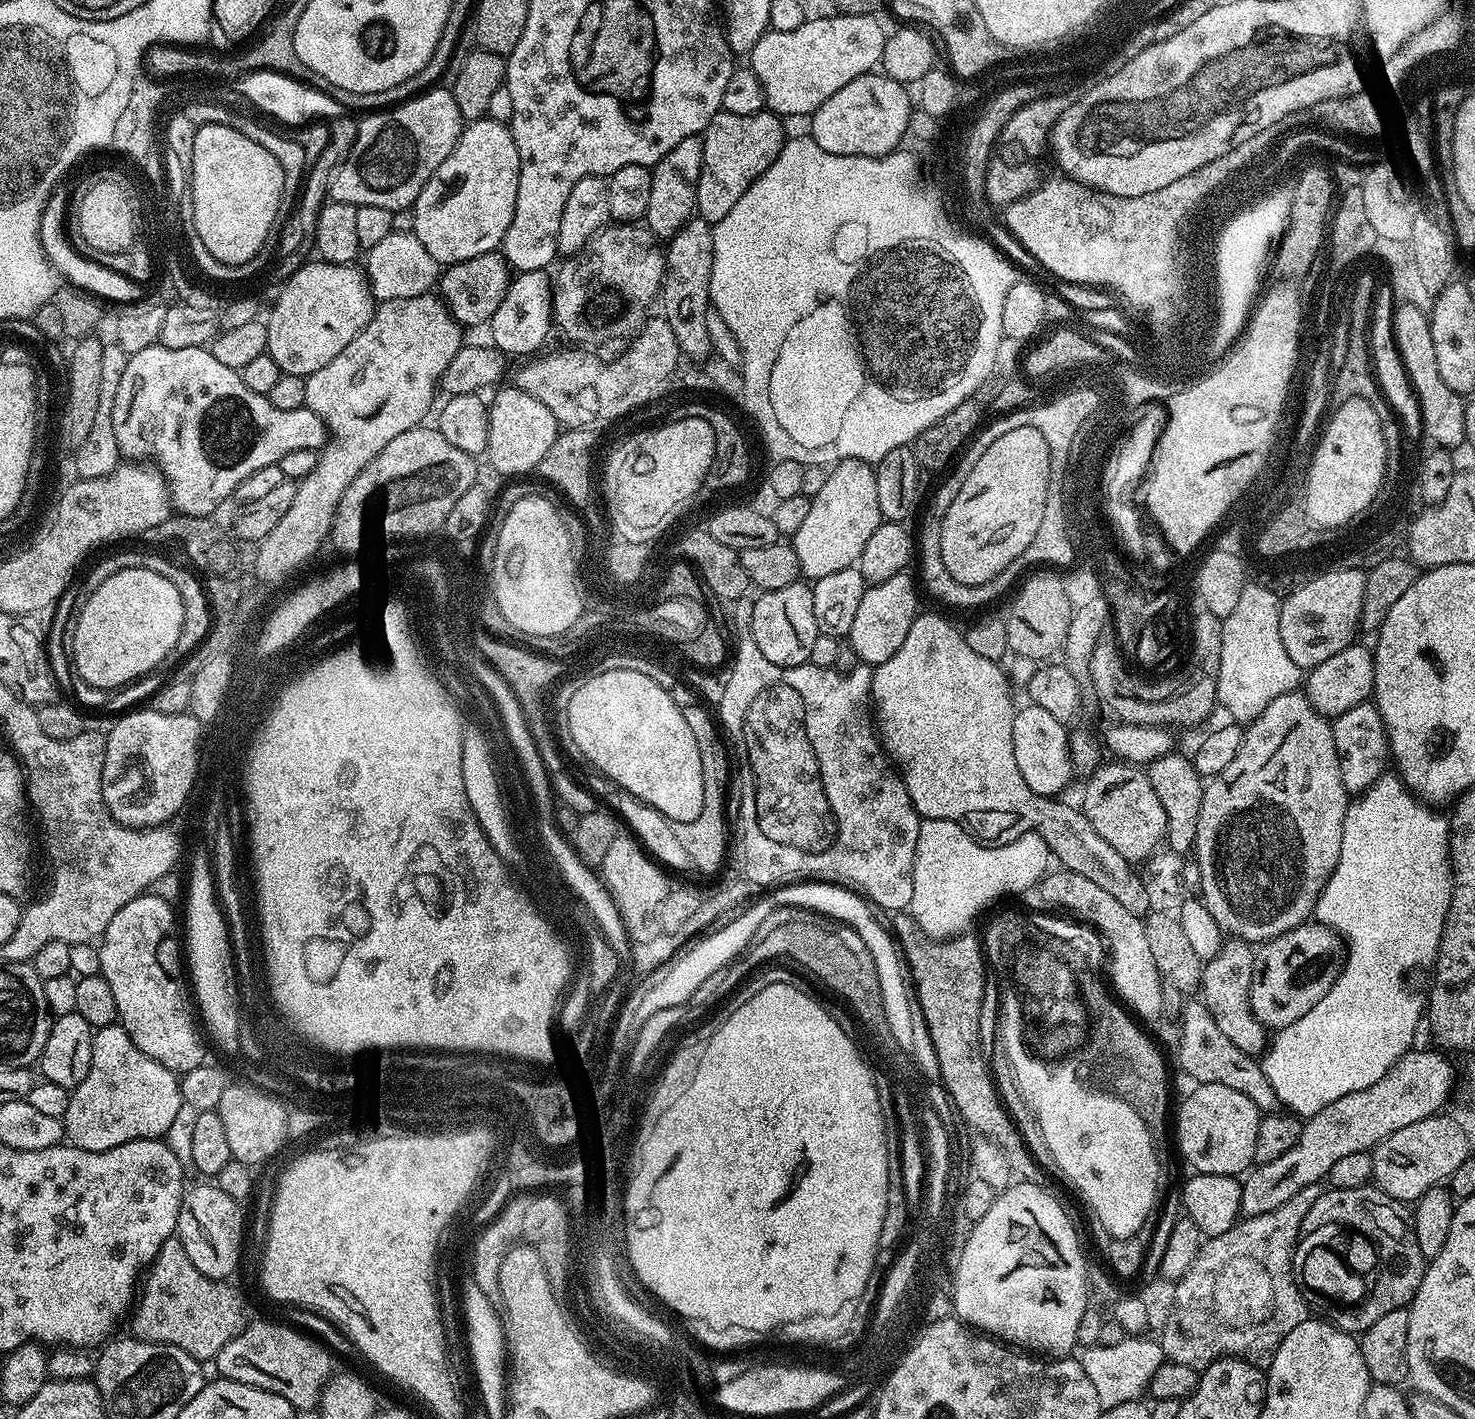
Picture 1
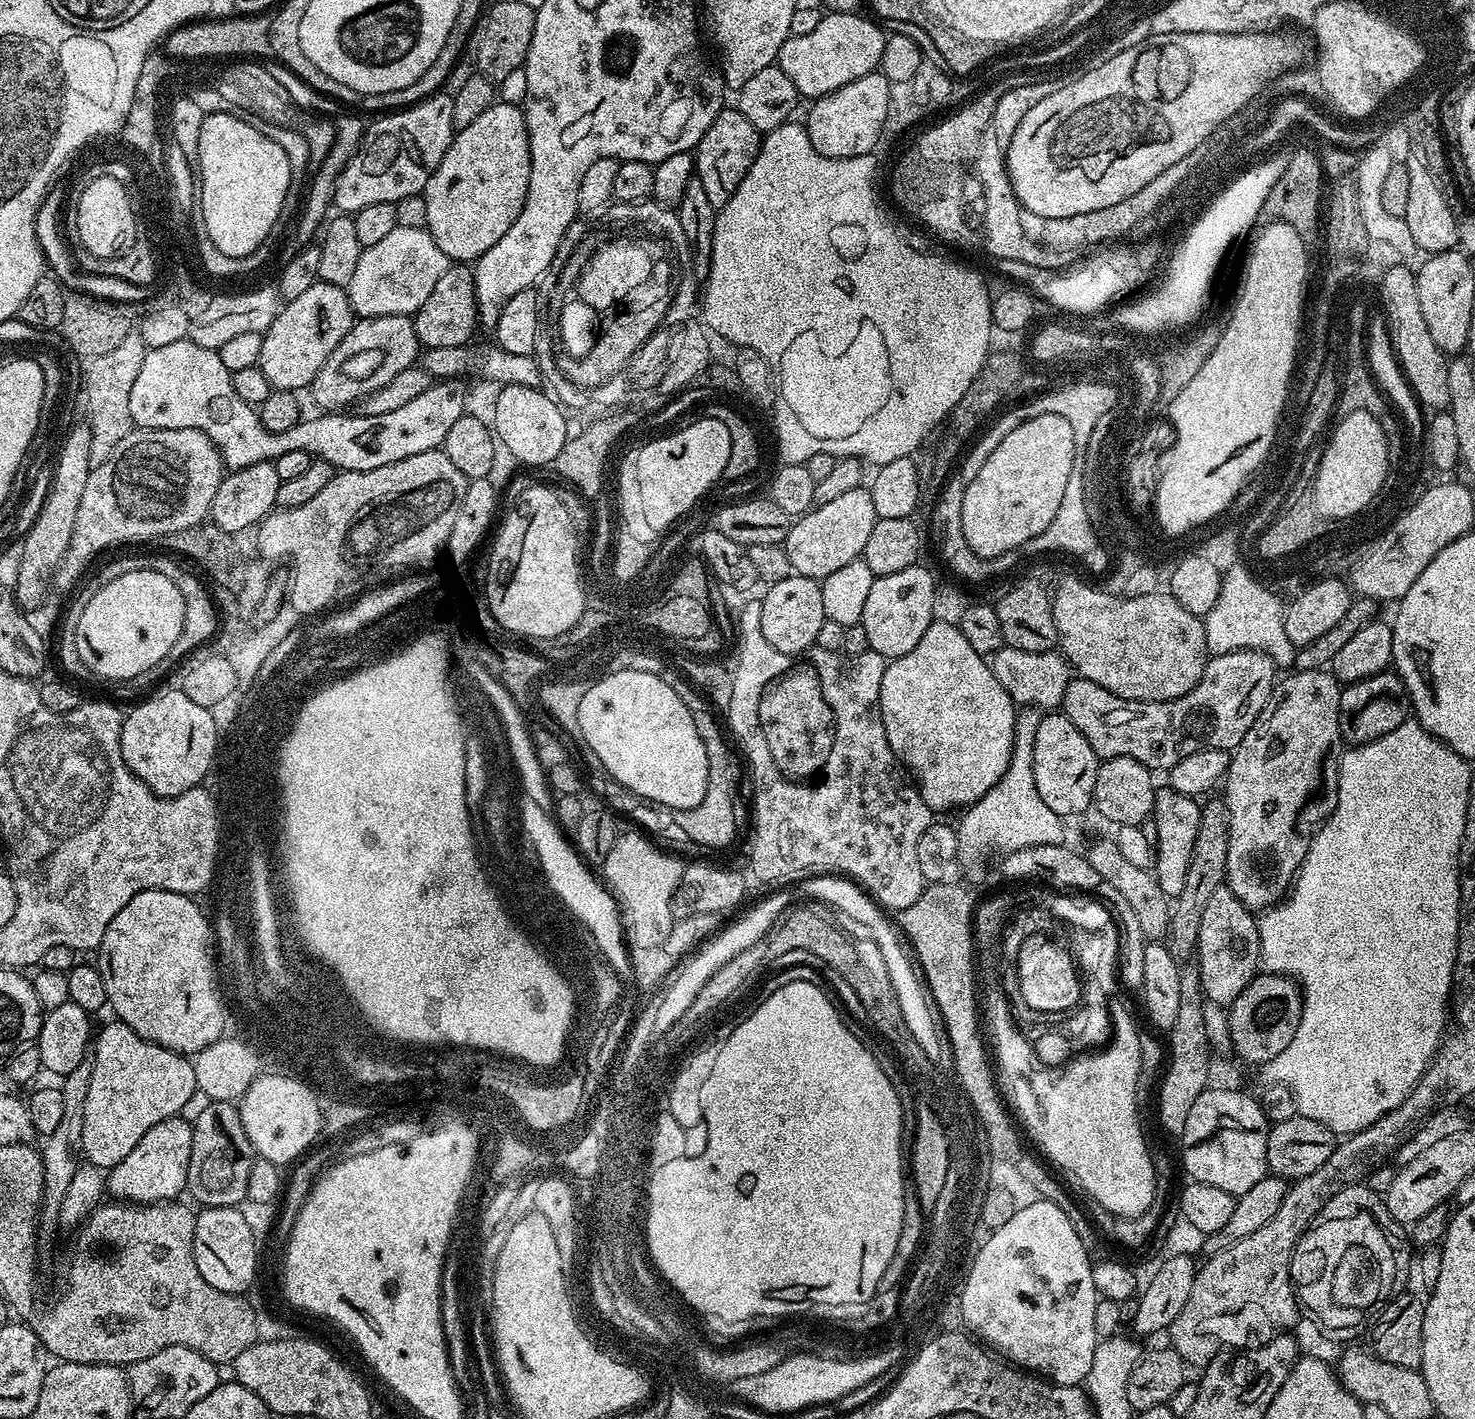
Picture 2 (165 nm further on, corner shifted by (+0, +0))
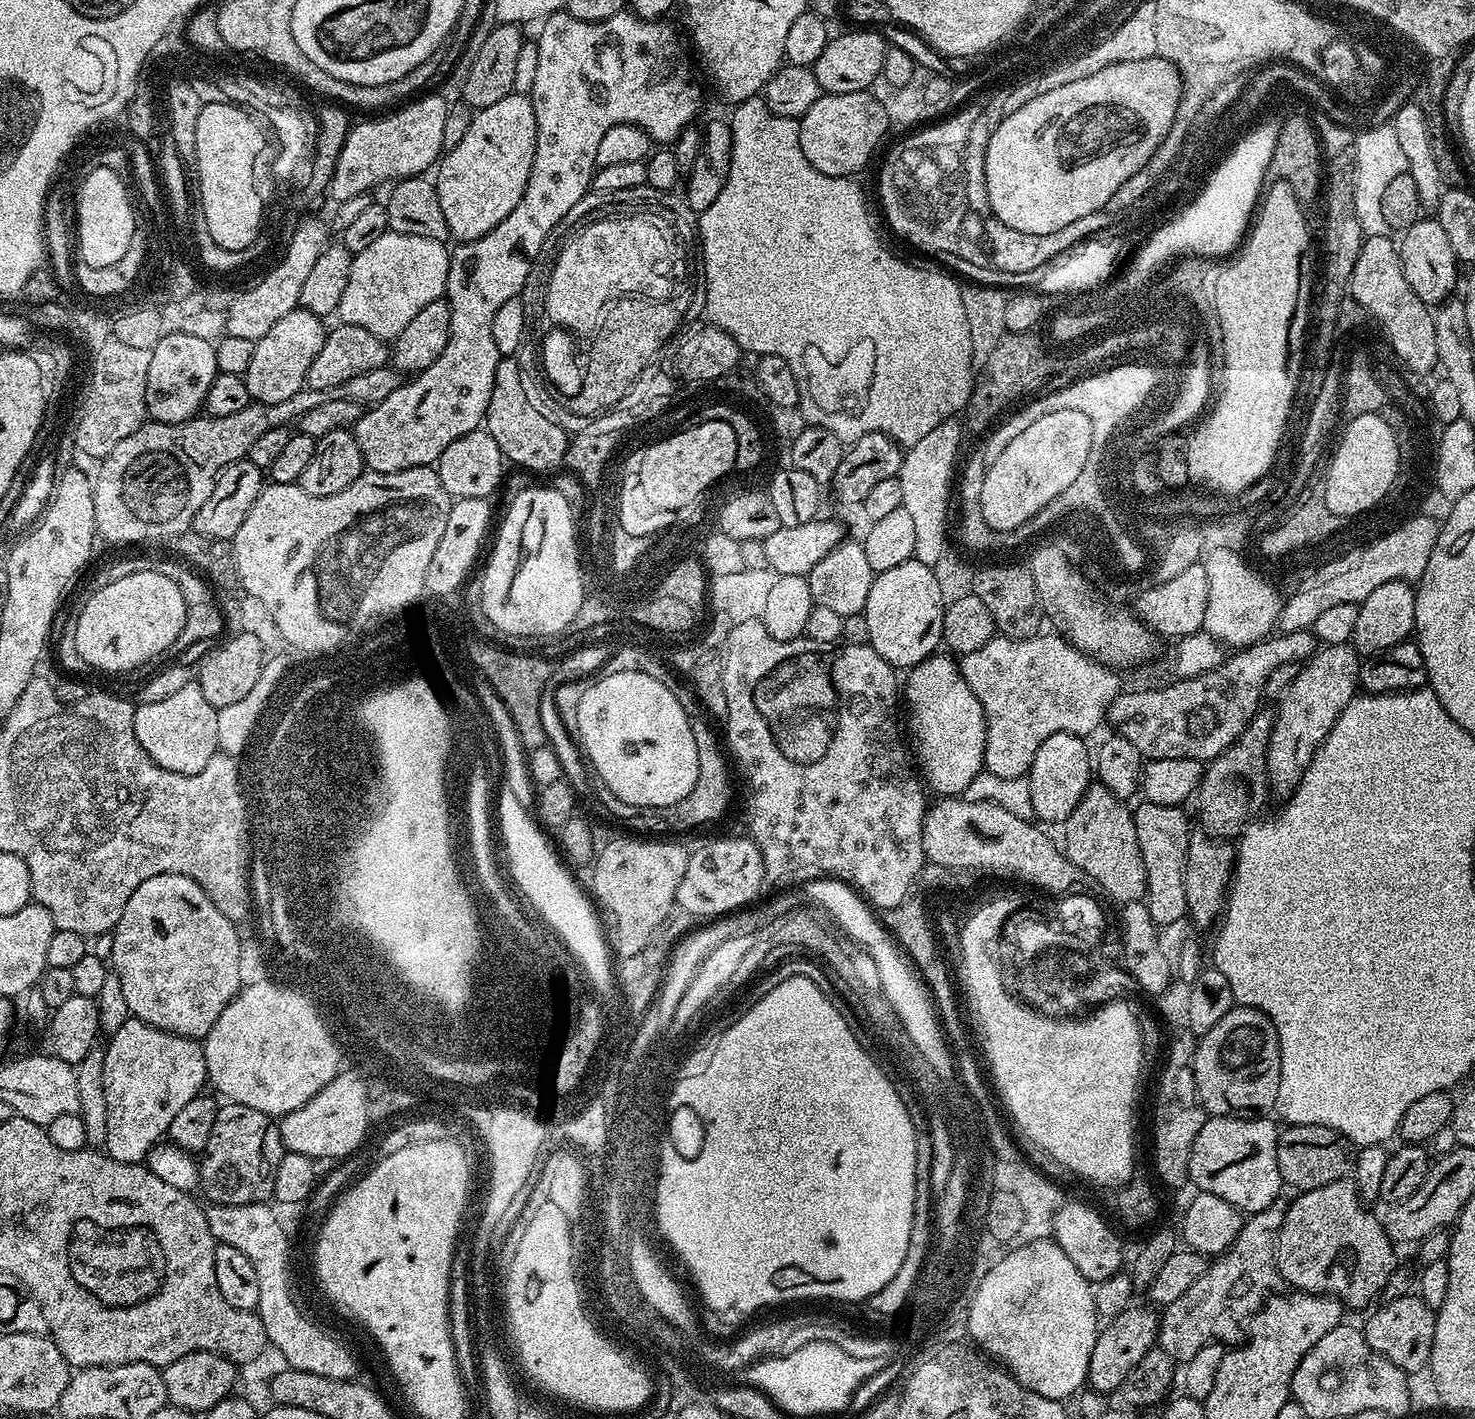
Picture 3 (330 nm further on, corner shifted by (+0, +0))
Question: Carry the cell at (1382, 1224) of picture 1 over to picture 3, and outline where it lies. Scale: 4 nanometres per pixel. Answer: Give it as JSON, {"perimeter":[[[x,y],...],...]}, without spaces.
{"perimeter":[[[1345,1178],[1338,1182],[1330,1182],[1330,1186],[1318,1186],[1309,1192],[1300,1192],[1297,1195],[1297,1200],[1291,1201],[1286,1212],[1286,1218],[1280,1227],[1280,1233],[1276,1236],[1276,1269],[1280,1272],[1280,1279],[1285,1285],[1291,1286],[1297,1292],[1310,1292],[1313,1296],[1331,1296],[1340,1301],[1341,1305],[1352,1308],[1364,1308],[1372,1299],[1379,1297],[1383,1287],[1387,1284],[1387,1279],[1393,1274],[1398,1267],[1396,1261],[1397,1249],[1394,1247],[1394,1242],[1388,1236],[1388,1231],[1384,1229],[1381,1217],[1375,1216],[1371,1212],[1369,1205],[1360,1199],[1360,1191],[1356,1188],[1355,1179]]]}

